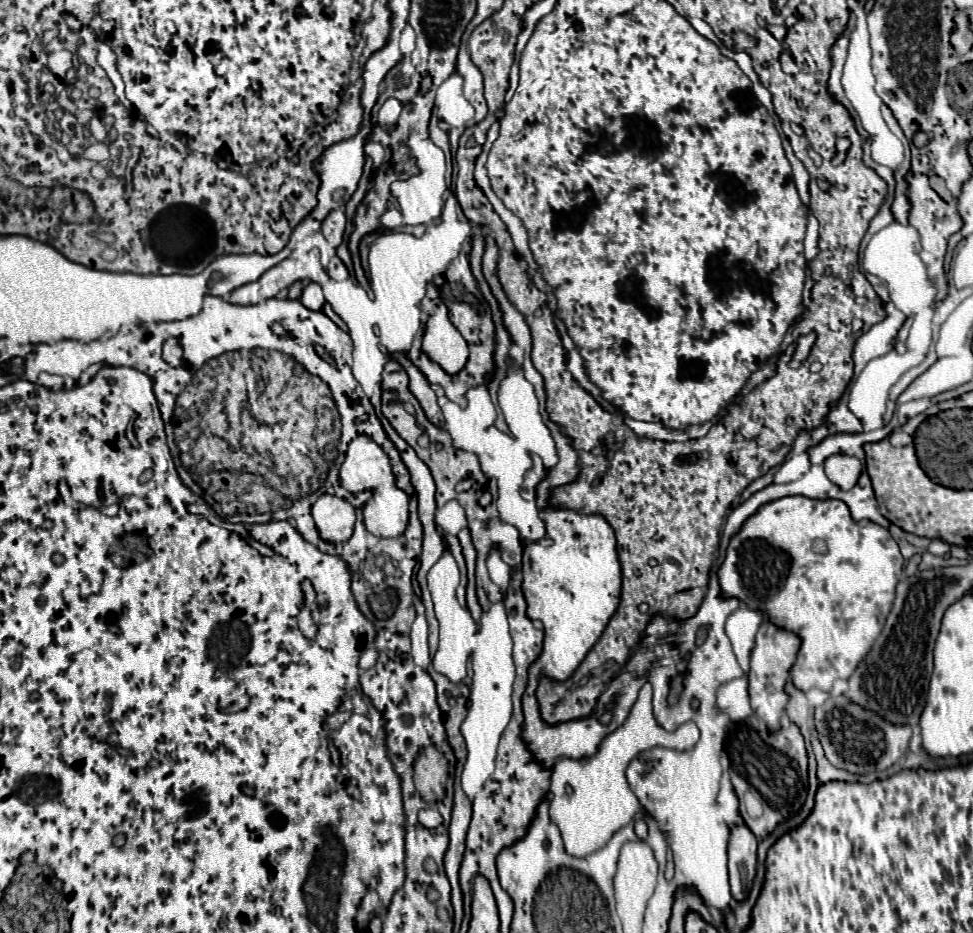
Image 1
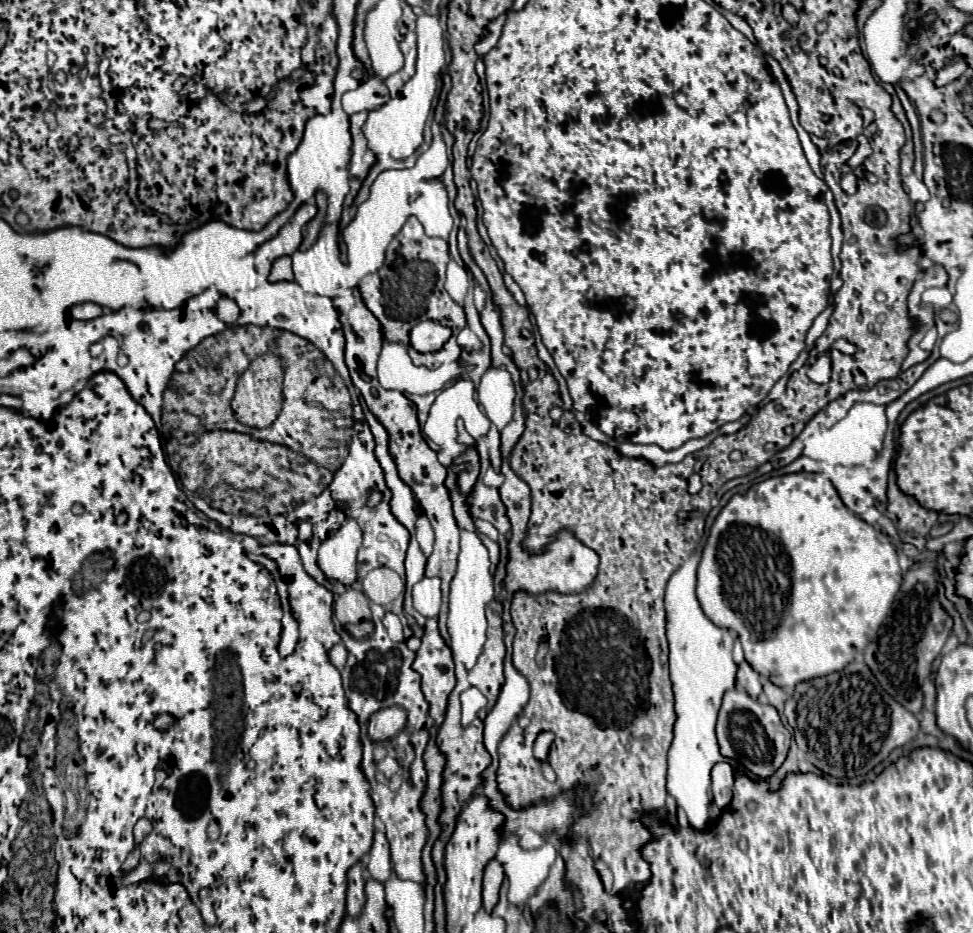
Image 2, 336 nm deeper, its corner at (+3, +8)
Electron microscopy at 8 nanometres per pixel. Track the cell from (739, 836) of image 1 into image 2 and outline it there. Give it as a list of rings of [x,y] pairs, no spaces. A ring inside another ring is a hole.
[[[720,761],[712,767],[712,793],[714,793],[714,803],[724,809],[732,801],[732,785],[734,785],[734,769],[730,763]]]

